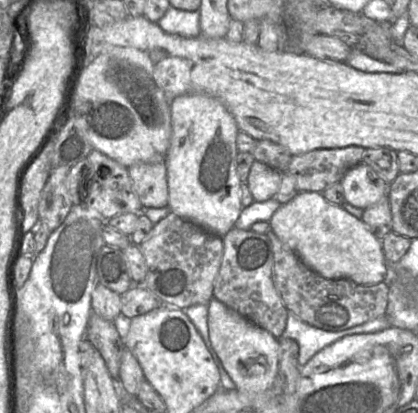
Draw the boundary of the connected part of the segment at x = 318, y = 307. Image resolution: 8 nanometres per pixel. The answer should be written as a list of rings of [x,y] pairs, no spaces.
[[[271,229],[266,235],[273,250],[273,283],[288,312],[326,331],[346,330],[385,315],[388,281],[376,285],[360,285],[348,279],[326,279],[307,267]]]

